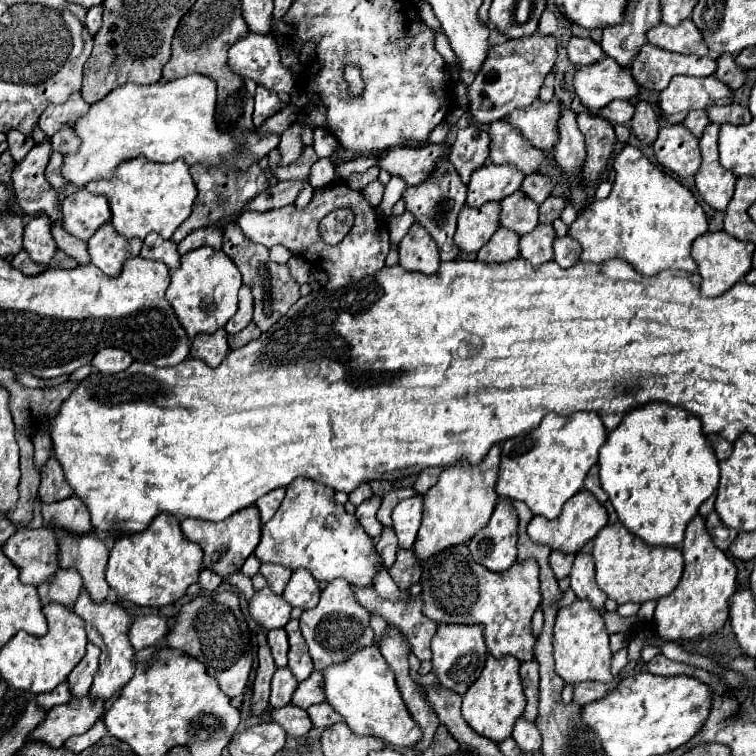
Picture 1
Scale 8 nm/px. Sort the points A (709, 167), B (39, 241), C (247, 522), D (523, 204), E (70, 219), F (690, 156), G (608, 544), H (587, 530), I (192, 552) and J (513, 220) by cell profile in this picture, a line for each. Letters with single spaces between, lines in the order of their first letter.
A
B
C
D J
E
F
G
H
I

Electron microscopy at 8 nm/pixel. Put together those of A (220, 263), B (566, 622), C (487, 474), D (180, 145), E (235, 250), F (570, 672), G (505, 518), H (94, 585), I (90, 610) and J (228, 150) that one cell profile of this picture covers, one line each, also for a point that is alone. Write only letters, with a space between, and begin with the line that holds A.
A
B F
C
D J
E
G
H
I

